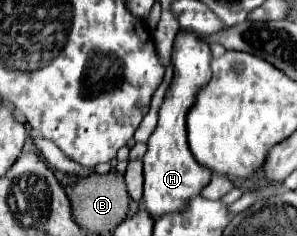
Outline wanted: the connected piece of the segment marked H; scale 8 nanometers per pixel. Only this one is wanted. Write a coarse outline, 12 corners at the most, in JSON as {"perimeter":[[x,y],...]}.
{"perimeter":[[196,33],[174,39],[174,79],[144,155],[142,207],[184,213],[214,173],[196,165],[186,113],[210,73]]}

